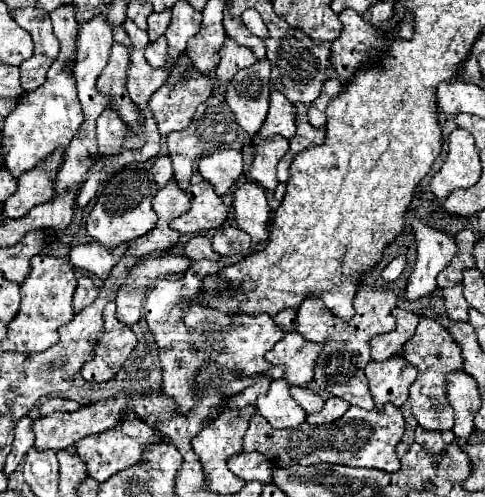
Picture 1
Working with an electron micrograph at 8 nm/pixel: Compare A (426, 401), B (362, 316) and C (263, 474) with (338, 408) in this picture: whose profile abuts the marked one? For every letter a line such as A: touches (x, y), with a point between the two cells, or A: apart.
A: apart
B: touches (341, 398)
C: apart

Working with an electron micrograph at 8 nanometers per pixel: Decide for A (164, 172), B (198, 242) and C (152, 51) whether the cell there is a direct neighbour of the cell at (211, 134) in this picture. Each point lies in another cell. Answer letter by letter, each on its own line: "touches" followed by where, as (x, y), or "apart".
A: touches (171, 166)
B: apart
C: apart

